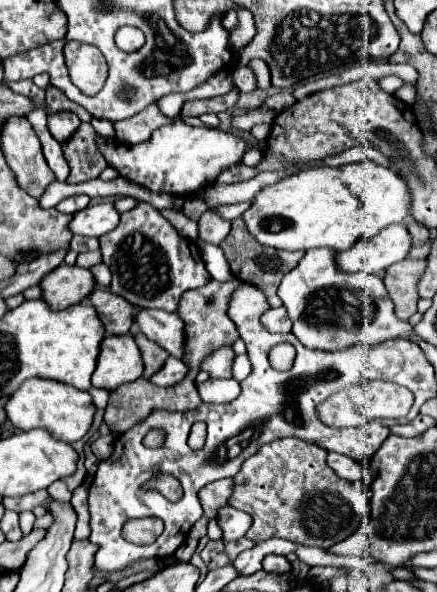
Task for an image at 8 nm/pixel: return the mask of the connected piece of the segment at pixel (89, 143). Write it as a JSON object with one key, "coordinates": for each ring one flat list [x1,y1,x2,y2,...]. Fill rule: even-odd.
{"coordinates":[[81,123,76,133,62,143,64,157,70,165,68,183,82,183,88,179,98,177,104,169,104,157,100,155,100,167,92,167,92,161,98,159,98,147,96,147,96,131,92,129,91,123]]}

